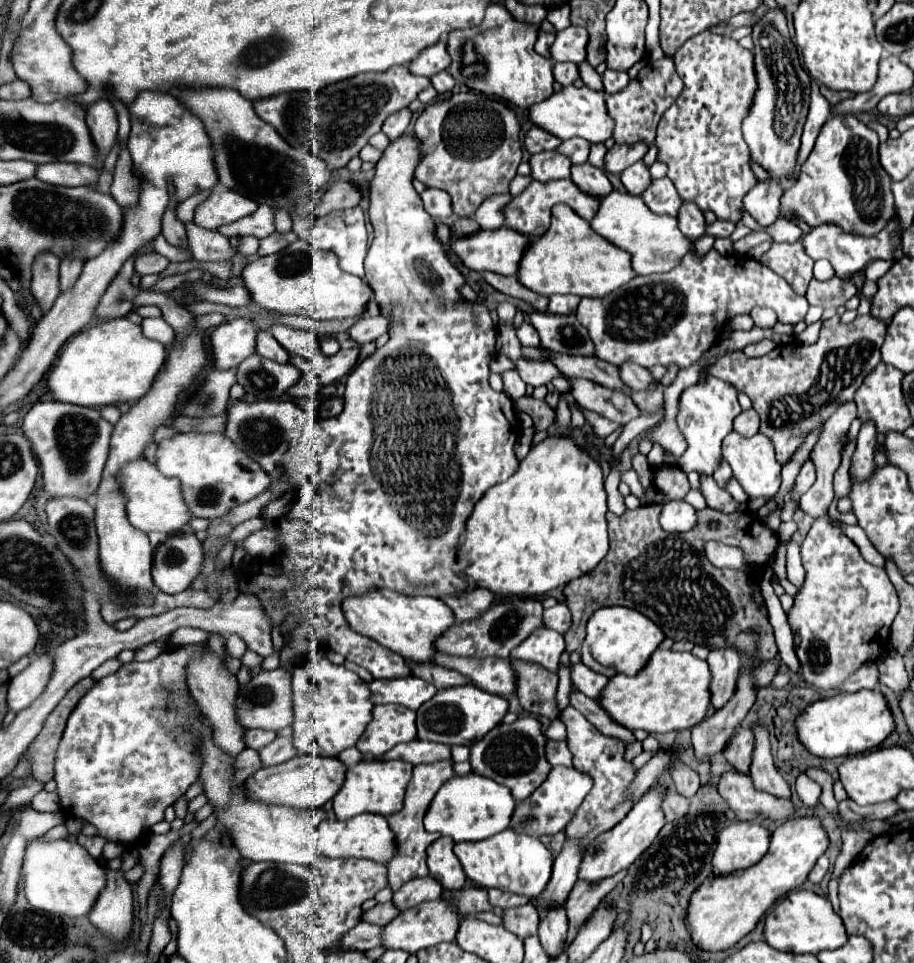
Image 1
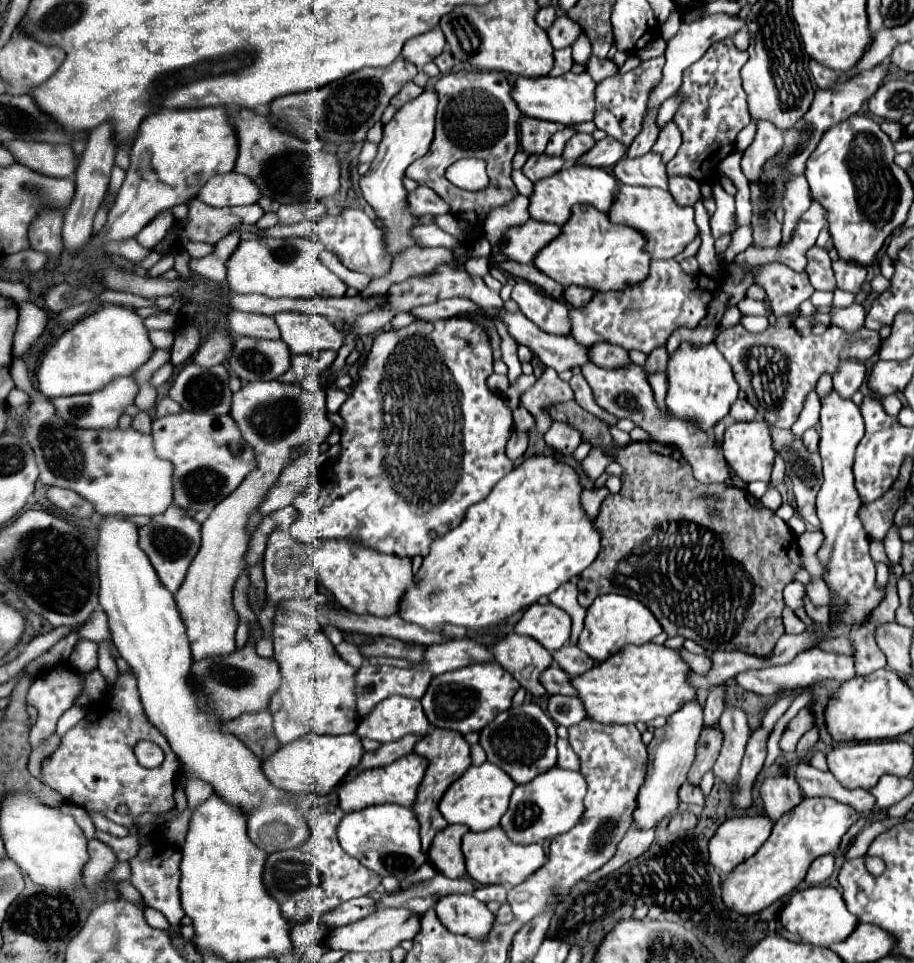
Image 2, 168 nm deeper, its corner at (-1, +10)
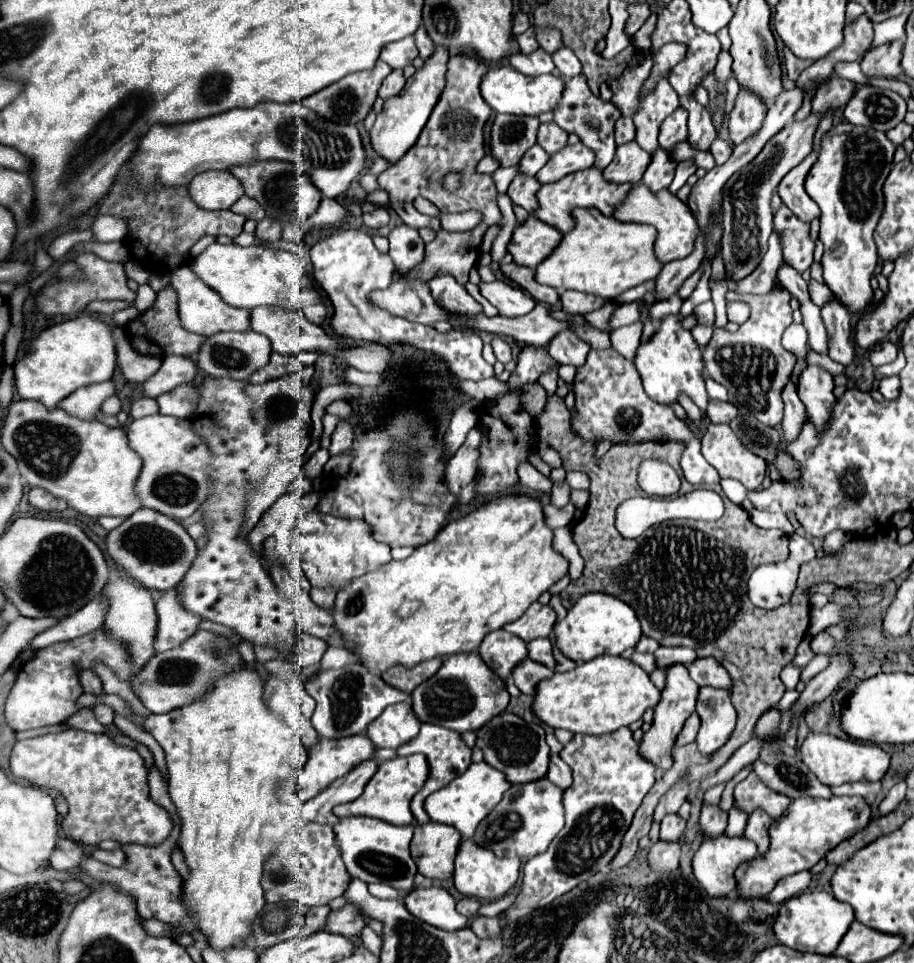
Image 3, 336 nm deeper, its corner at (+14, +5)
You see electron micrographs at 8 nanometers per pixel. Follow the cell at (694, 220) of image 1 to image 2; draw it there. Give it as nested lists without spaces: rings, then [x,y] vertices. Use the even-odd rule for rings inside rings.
[[[670,175],[668,191],[680,205],[694,205],[700,197],[700,183],[696,179],[688,179],[686,175]]]

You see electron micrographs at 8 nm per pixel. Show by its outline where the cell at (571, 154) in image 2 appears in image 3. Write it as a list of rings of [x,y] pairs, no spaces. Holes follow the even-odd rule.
[[[555,122],[541,124],[539,134],[537,134],[537,144],[547,154],[555,154],[555,152],[559,152],[561,148],[567,146],[567,132],[563,128],[559,128]]]

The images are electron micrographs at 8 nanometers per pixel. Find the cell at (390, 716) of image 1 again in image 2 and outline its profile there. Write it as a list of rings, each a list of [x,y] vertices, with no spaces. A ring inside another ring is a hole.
[[[394,695],[384,699],[384,703],[378,703],[376,709],[358,723],[356,733],[360,737],[388,743],[404,735],[426,735],[428,729],[430,723],[420,707],[420,701]]]

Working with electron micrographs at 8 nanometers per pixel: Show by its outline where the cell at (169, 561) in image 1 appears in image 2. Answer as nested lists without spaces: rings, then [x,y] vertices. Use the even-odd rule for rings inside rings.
[[[172,505],[168,507],[168,511],[154,515],[148,525],[140,527],[138,535],[140,535],[140,547],[152,561],[152,567],[156,569],[162,585],[168,587],[168,591],[176,593],[186,577],[188,565],[192,563],[192,559],[200,549],[200,523],[196,523],[184,509]]]

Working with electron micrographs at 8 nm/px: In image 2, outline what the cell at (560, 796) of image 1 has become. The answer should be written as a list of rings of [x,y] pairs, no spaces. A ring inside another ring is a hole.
[[[554,767],[552,771],[538,775],[532,783],[516,785],[510,799],[510,807],[504,813],[500,825],[506,831],[506,835],[516,843],[544,843],[546,839],[570,831],[580,821],[580,815],[584,813],[584,795],[586,783],[578,771],[564,771],[560,767]]]

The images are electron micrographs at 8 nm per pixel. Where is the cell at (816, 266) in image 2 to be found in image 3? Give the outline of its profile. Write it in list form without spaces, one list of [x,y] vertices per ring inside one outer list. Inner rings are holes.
[[[779,208],[775,212],[775,228],[783,234],[783,256],[785,262],[797,272],[809,270],[813,264],[815,244],[809,238],[809,226],[801,224],[789,208]]]

